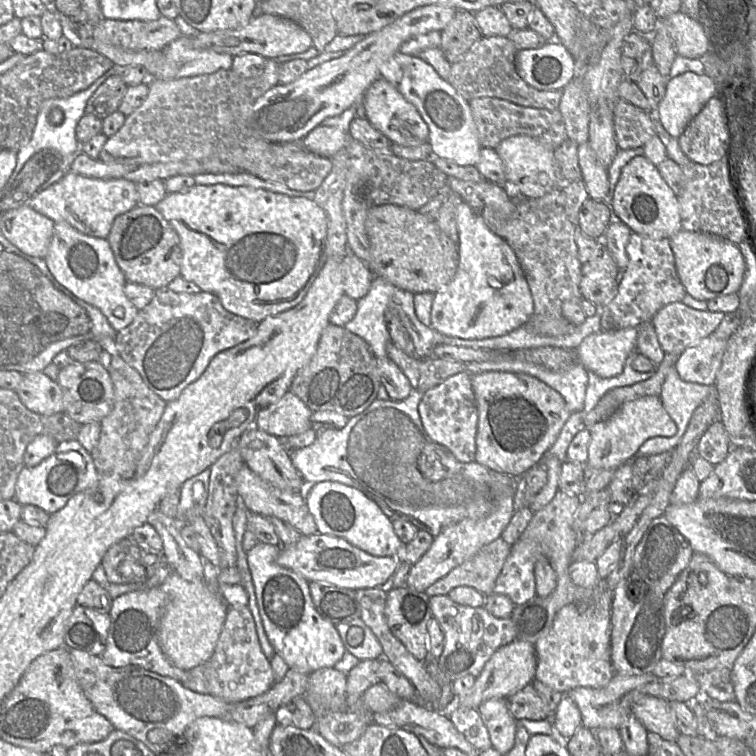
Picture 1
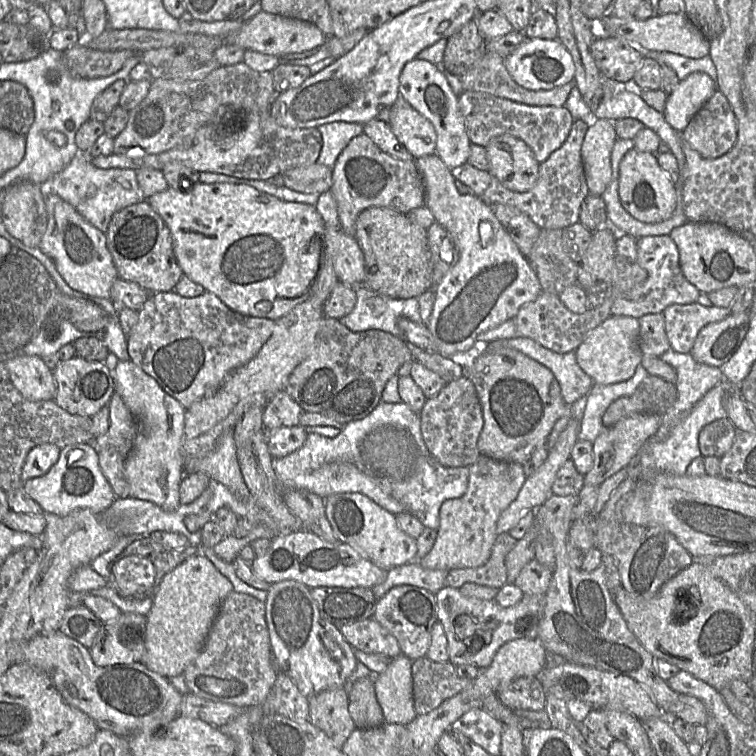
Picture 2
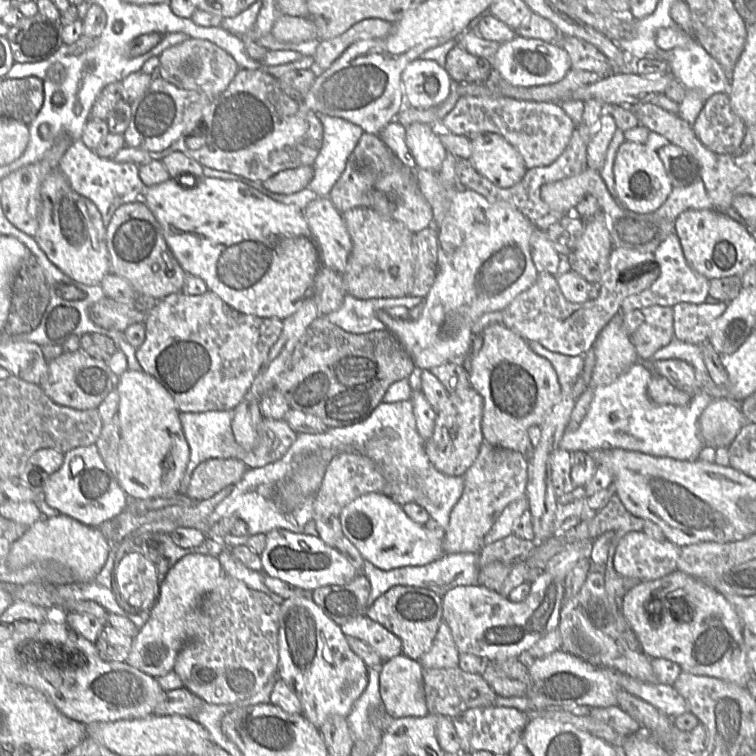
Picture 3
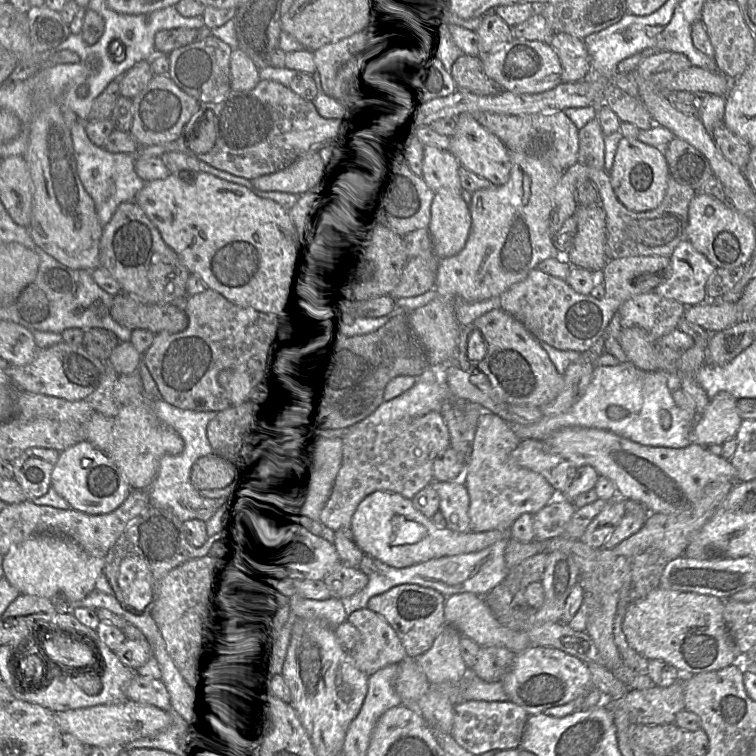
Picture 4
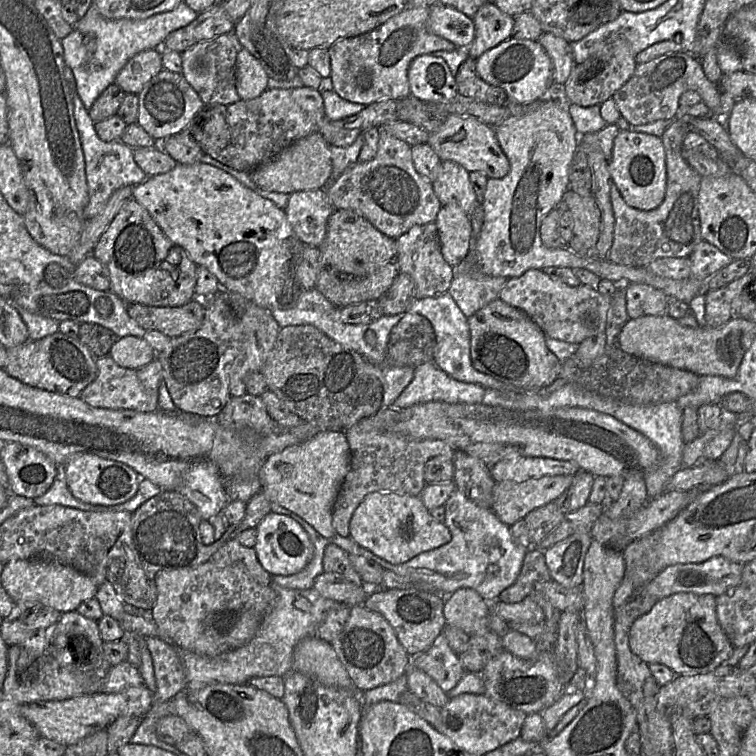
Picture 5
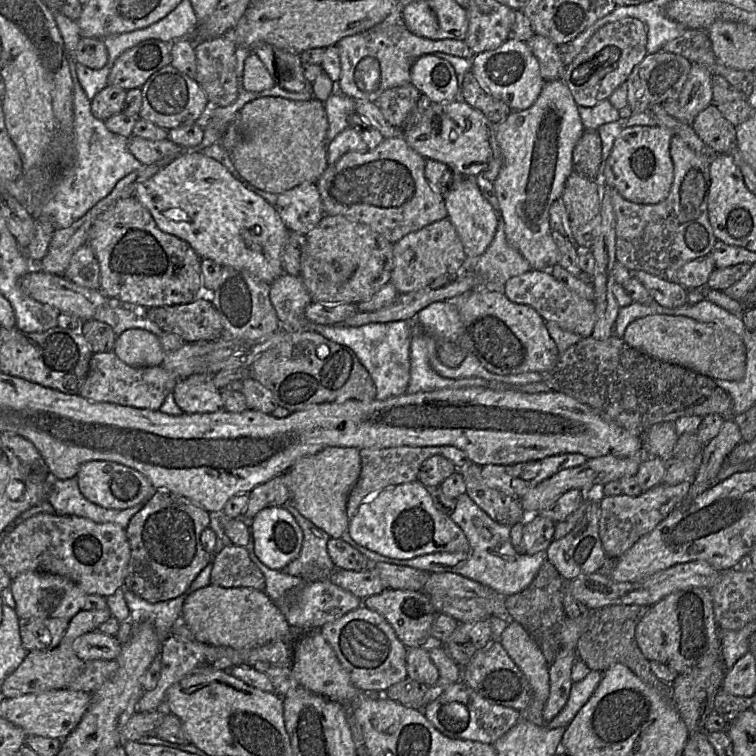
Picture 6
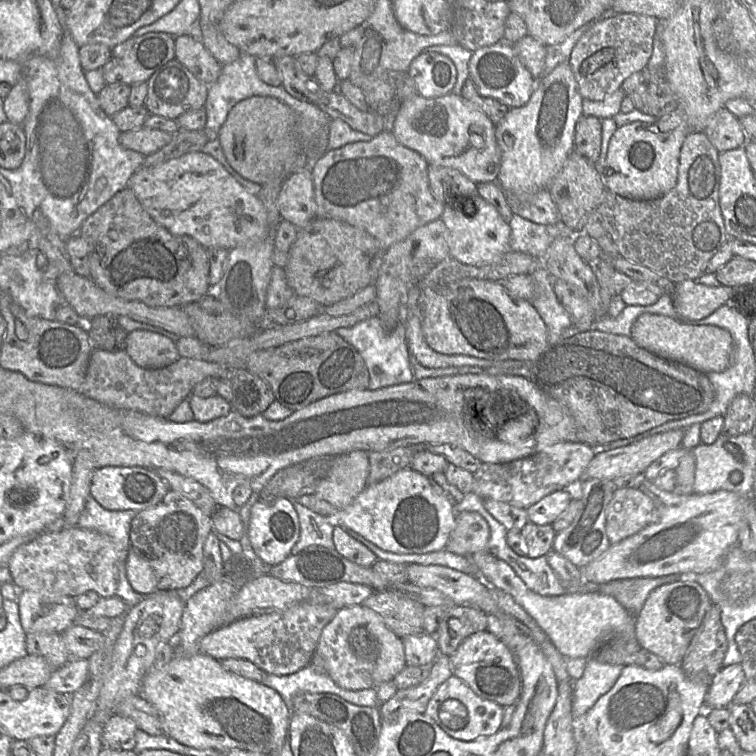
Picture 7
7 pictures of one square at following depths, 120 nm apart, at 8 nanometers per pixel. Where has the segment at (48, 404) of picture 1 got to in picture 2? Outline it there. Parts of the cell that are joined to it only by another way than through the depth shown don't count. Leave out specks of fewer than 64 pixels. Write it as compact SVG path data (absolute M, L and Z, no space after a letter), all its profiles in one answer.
M19 355L4 362L9 381L30 401L54 400L56 383L53 372L38 356Z

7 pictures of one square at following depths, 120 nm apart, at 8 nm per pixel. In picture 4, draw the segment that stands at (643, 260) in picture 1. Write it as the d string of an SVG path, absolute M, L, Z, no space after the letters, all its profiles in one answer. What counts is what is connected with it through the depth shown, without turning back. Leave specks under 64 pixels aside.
M689 240L676 246L670 260L671 276L653 291L685 306L708 302L706 284L716 267Z

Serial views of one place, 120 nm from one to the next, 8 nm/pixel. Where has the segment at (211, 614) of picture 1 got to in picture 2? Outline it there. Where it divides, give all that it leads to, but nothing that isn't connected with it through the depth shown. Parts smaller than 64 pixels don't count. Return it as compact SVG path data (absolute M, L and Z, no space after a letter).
M201 553L186 558L167 572L146 615L144 654L140 662L168 679L183 674L204 647L219 608L232 590L229 579Z

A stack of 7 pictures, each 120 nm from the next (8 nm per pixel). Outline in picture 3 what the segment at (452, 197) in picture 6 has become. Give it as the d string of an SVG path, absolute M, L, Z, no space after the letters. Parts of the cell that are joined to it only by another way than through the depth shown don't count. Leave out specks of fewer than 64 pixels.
M414 122L406 126L406 144L416 166L432 172L439 172L447 155L437 134L436 127Z

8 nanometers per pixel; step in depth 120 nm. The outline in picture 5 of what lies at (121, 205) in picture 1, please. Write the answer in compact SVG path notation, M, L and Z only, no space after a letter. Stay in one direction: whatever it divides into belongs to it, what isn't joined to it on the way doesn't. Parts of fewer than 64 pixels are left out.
M65 67L65 79L68 82L74 104L74 116L79 132L85 160L86 181L89 192L89 201L84 208L85 220L90 220L102 211L111 195L123 186L135 186L143 182L147 174L137 165L133 149L121 141L106 142L99 138L95 131L95 123L77 93L76 80L72 70Z

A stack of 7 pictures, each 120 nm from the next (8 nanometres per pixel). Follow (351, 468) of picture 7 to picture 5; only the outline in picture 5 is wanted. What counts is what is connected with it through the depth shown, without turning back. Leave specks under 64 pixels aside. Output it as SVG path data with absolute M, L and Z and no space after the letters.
M322 431L311 439L271 455L257 473L261 491L272 504L300 516L330 540L336 535L332 512L341 485L350 469L351 453L344 431Z

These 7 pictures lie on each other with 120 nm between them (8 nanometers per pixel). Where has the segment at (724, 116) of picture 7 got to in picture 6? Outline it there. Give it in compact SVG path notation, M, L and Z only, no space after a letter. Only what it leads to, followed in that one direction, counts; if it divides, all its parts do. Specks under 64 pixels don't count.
M711 103L694 119L692 128L698 137L719 154L729 153L736 147L736 129L724 118L716 104Z

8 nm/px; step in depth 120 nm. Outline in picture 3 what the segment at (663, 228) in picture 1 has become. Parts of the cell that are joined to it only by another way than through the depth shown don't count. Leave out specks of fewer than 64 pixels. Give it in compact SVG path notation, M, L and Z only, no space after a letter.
M627 140L616 154L614 183L618 202L635 213L654 213L664 204L673 188L657 152L646 144Z

